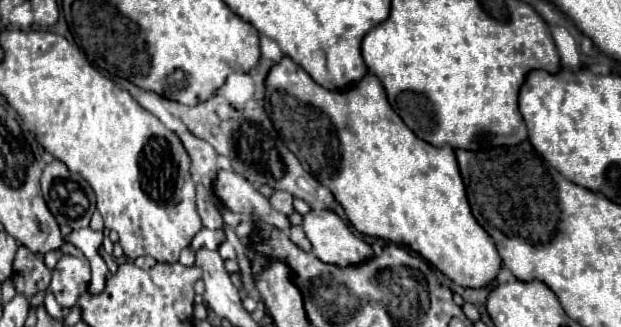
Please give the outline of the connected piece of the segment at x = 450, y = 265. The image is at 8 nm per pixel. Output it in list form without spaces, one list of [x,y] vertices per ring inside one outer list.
[[[285,58],[269,72],[265,88],[267,110],[287,148],[315,180],[333,192],[359,234],[411,248],[463,288],[483,288],[497,280],[503,262],[494,239],[471,214],[455,150],[451,146],[435,148],[419,140],[389,106],[385,88],[377,76],[368,73],[357,86],[346,91],[325,90],[301,66]]]

